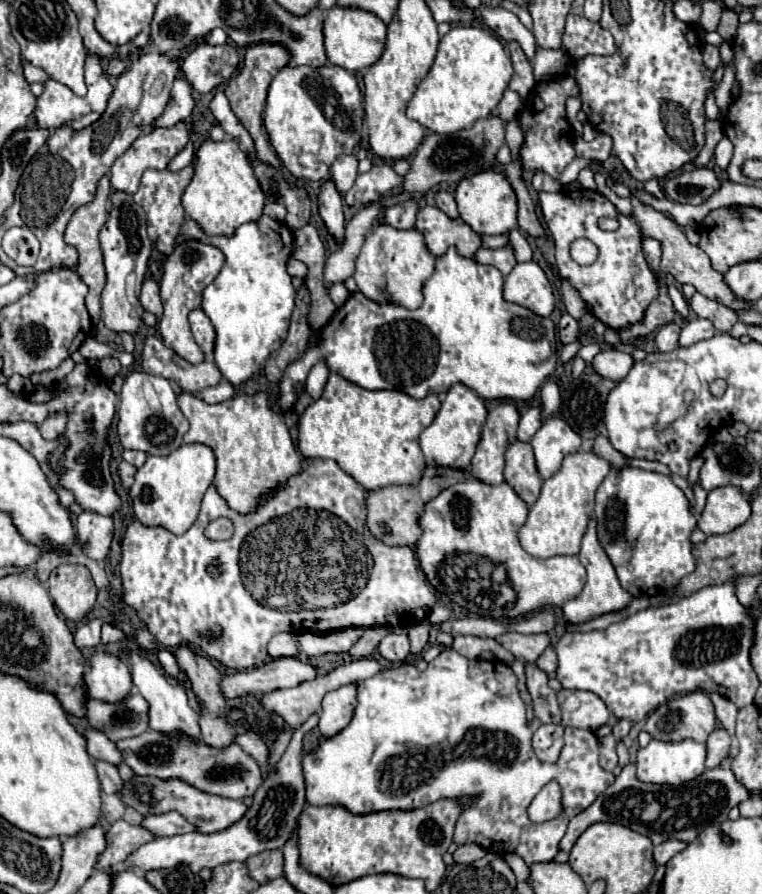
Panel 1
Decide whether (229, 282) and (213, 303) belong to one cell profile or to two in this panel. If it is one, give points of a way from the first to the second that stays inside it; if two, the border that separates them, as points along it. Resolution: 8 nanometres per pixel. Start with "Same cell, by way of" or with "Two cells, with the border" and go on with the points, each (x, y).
Same cell, by way of (223, 293)

